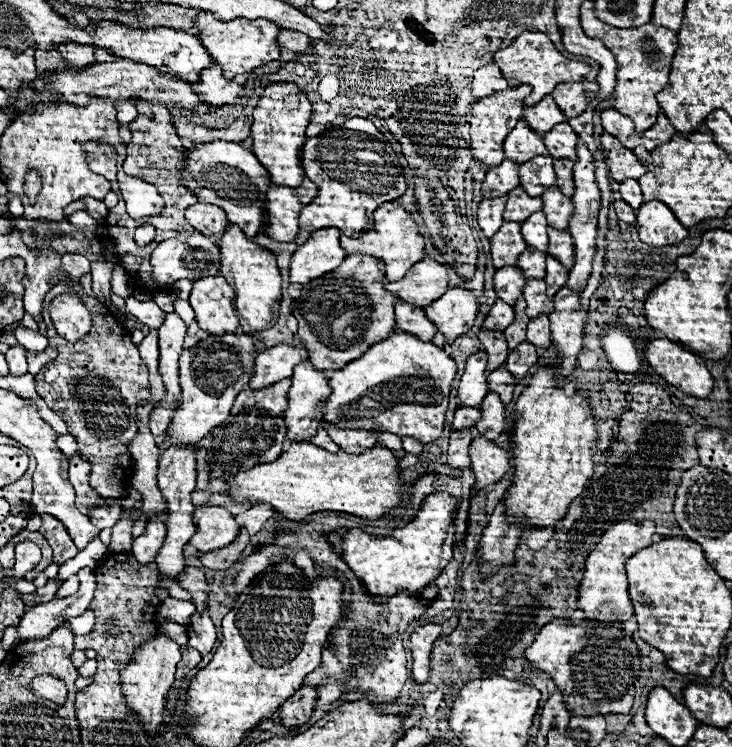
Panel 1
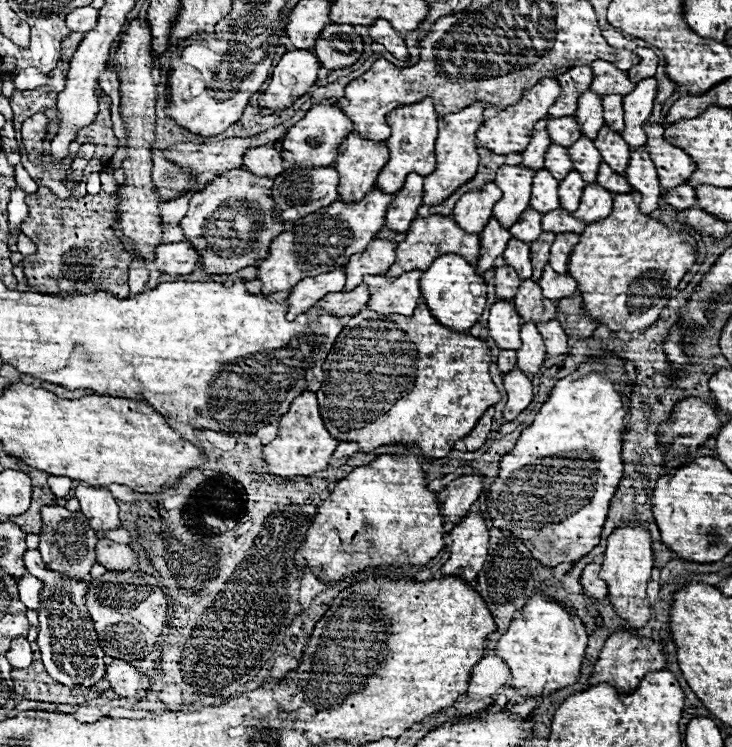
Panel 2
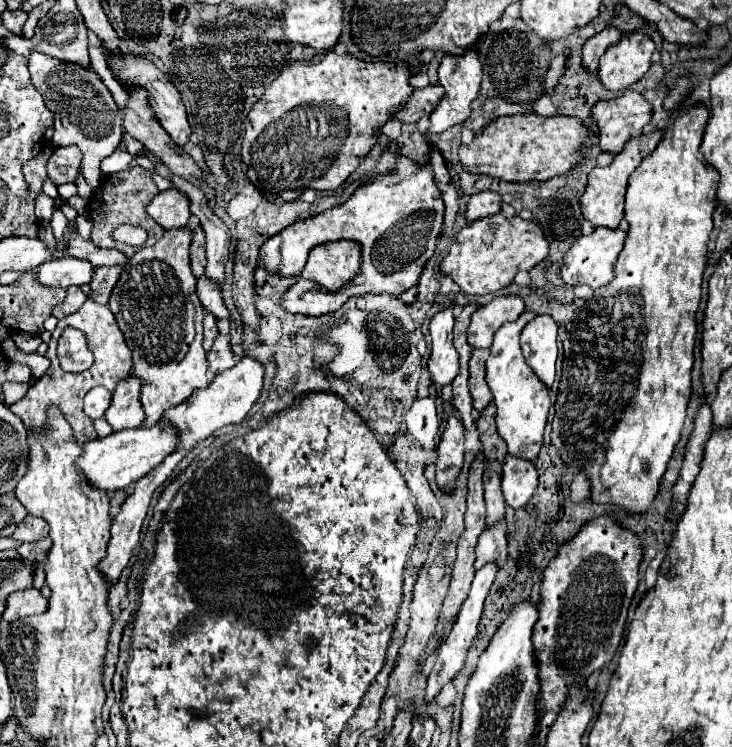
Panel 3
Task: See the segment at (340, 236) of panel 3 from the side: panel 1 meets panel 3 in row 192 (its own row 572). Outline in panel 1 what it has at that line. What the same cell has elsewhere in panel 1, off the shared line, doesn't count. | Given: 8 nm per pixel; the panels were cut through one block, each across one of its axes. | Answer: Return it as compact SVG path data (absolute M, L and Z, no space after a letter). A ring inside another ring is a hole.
M430 494L424 498L418 514L402 528L396 528L392 536L376 538L358 528L352 528L344 534L340 544L340 558L348 568L362 580L368 594L376 596L376 602L388 600L398 592L408 592L412 596L420 594L430 582L438 578L442 568L452 558L452 550L444 550L444 544L452 540L450 516L456 512L456 500L446 494Z

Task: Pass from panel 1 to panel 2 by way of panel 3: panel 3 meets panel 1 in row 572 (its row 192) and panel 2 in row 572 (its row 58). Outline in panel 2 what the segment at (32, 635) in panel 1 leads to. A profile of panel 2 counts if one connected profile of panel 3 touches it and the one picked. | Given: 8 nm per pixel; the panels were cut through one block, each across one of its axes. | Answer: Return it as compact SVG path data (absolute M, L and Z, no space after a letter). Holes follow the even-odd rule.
M28 550L24 554L26 570L42 580L42 604L40 604L40 650L46 672L64 686L70 688L90 688L104 678L106 664L104 652L98 644L98 636L92 628L92 616L88 616L88 608L84 604L84 596L88 594L88 582L76 580L70 576L60 576L46 568L38 550Z

